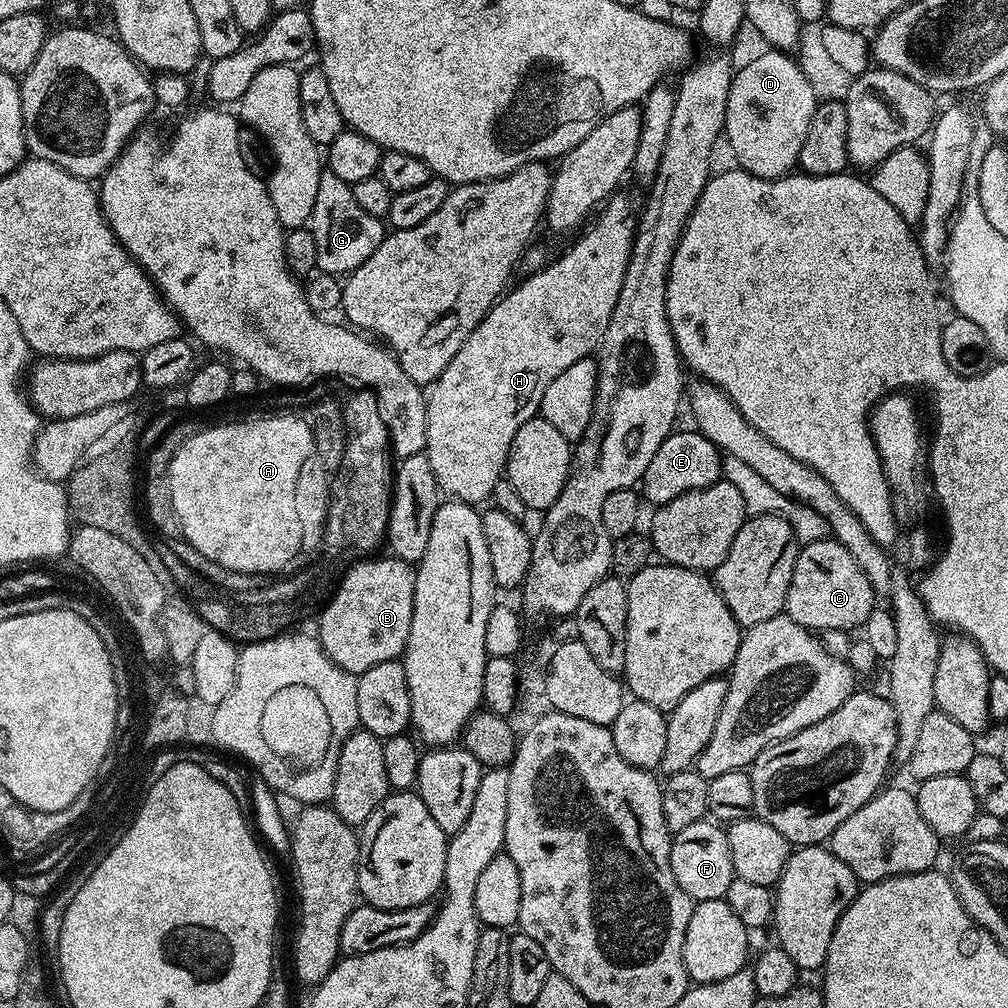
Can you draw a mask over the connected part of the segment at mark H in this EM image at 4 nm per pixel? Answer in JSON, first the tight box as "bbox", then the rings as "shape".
{"bbox":[426,195,636,506],"shape":[[[613,195],[599,209],[600,217],[593,219],[579,233],[576,244],[570,245],[553,264],[552,261],[545,263],[543,268],[528,274],[532,276],[526,277],[517,288],[509,287],[501,295],[431,385],[426,396],[426,455],[445,497],[473,506],[487,501],[496,483],[505,475],[510,442],[514,442],[518,426],[539,413],[546,386],[550,386],[566,366],[589,359],[599,349],[618,302],[618,290],[622,290],[622,278],[632,253],[632,238],[636,234],[634,208],[632,212],[631,202],[620,195]]]}

